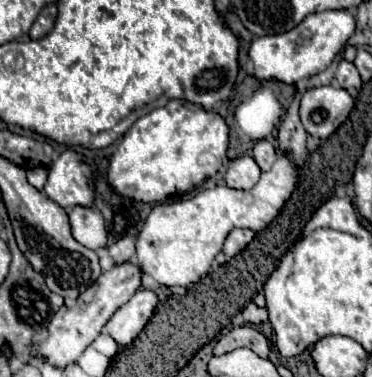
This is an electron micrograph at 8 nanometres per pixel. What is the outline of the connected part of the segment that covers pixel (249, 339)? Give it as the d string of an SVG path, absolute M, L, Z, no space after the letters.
M231 328L227 334L223 334L217 340L213 354L225 354L235 348L251 348L255 354L259 354L263 358L269 356L267 338L261 332L257 332L255 328Z

